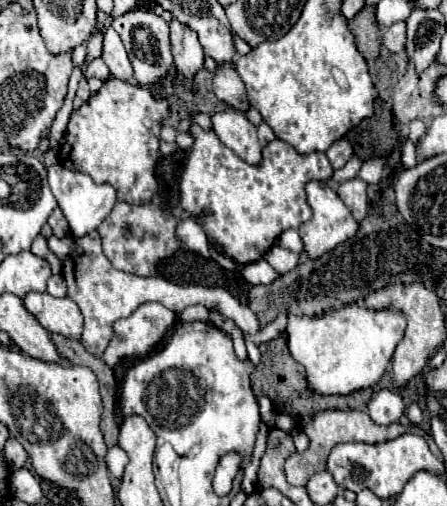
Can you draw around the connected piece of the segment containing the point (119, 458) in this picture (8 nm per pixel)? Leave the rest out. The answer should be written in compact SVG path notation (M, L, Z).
M118 445L108 447L108 451L106 451L106 465L108 465L110 475L114 475L114 477L120 479L122 473L124 473L126 463L128 463L128 455L126 455L124 449L120 449Z

